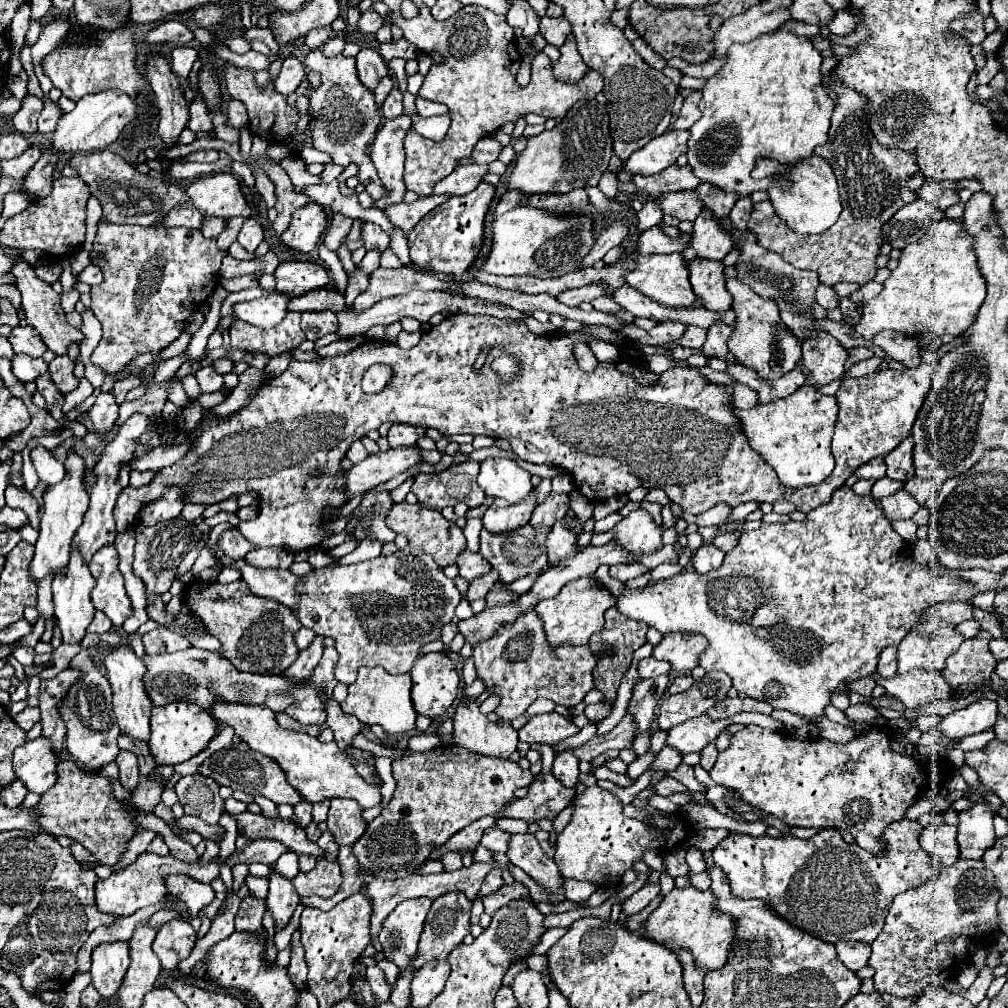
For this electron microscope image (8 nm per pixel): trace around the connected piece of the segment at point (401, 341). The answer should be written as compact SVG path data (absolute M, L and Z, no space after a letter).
M400 331L400 335L398 335L396 343L398 343L400 347L404 347L404 349L410 349L410 347L414 347L414 345L420 341L420 335L422 335L422 331L414 331L414 333Z

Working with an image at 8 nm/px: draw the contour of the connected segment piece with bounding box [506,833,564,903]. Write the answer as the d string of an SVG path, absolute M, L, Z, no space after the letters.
M510 833L510 849L508 849L508 859L524 869L534 881L542 883L544 887L550 889L552 893L552 903L564 901L564 891L560 883L560 871L554 863L554 859L546 857L544 851L540 849L538 841L534 835L528 833Z

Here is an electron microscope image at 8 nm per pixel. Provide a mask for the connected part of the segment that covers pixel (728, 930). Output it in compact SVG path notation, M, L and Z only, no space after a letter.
M690 885L686 889L672 889L670 895L662 899L658 909L652 911L644 923L644 937L672 951L688 949L696 967L720 969L728 959L728 949L734 939L734 921L714 909L714 895L710 891L698 891Z

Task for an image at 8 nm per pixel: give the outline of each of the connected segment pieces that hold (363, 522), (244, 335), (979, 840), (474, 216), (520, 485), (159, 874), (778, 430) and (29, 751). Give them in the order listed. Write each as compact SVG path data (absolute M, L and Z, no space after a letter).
M390 491L364 493L362 503L354 511L354 515L350 515L350 521L344 531L348 533L348 537L354 537L354 541L362 541L366 537L376 539L382 545L394 541L396 533L392 533L392 529L388 529L386 525L386 517L392 505L394 501L390 497Z
M290 311L280 325L270 329L260 329L248 325L246 321L236 319L230 325L230 339L232 339L232 347L236 349L258 351L272 357L286 349L296 349L306 337L304 331L300 329L300 313Z
M976 801L972 809L959 813L957 842L960 857L980 859L988 847L994 845L994 827L992 827L992 809L986 801Z
M482 181L472 193L450 197L446 203L432 209L408 233L410 259L424 271L434 271L434 273L444 273L444 275L462 275L480 251L484 215L488 211L492 197L494 197L494 187Z
M486 459L480 463L478 485L492 497L502 497L510 503L524 501L534 485L530 483L530 473L520 469L512 459Z
M142 853L128 867L120 869L120 871L112 873L108 879L102 879L102 881L96 883L96 905L98 905L100 911L112 913L112 915L132 915L142 907L156 905L168 893L166 887L164 887L164 877L168 877L172 873L184 873L184 875L190 875L190 877L202 881L202 883L210 883L212 879L216 879L220 875L216 859L210 865L200 865L200 861L184 863L184 861L174 859L172 855L162 856L154 855L154 853Z
M802 385L784 399L768 405L756 405L748 411L734 409L734 415L740 421L750 447L776 471L782 485L796 489L808 487L822 483L832 473L834 457L830 451L830 439L834 435L838 415L836 397L824 395L816 387Z
M46 737L26 741L14 753L16 777L32 793L46 793L56 781L56 763L60 759L54 755L52 745Z

